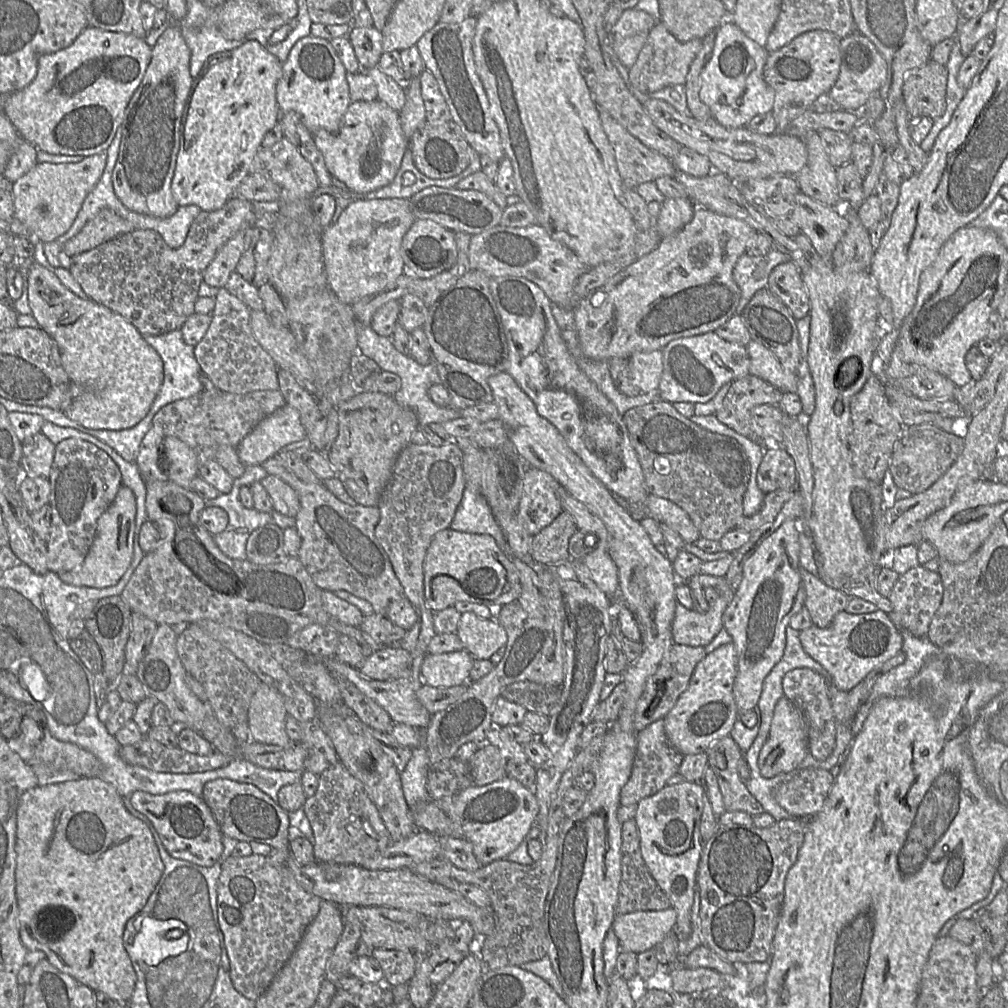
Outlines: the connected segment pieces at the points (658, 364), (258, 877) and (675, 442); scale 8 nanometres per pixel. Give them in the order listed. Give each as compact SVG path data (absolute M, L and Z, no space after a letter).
M662 351L635 352L629 360L632 379L641 393L657 393L663 371Z
M262 855L231 856L221 863L217 884L217 916L230 963L230 979L240 994L256 1001L294 953L306 928L319 913L322 899L306 892L286 865L273 867Z
M659 400L632 408L622 416L638 457L648 494L667 499L689 516L702 538L720 541L744 518L743 498L750 480L750 463L743 447L733 438L710 432L681 415L673 404Z

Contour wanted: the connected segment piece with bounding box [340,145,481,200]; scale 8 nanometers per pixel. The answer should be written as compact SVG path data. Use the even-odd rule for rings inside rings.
M468 145L470 155L469 166L459 175L448 179L431 179L423 175L415 166L412 153L408 147L406 150L399 172L394 181L365 195L359 195L352 191L341 191L341 196L353 200L373 200L373 199L410 199L416 193L431 186L442 188L454 188L458 182L469 175L481 171L480 155Z

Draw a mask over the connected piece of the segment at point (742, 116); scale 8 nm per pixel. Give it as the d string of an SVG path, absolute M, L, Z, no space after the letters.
M728 14L728 19L716 30L711 60L700 76L699 97L719 124L733 129L746 127L755 116L772 113L775 92L763 78L768 54L765 47L748 38Z

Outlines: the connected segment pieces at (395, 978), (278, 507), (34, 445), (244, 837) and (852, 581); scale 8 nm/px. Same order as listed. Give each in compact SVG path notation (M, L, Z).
M375 948L371 957L379 963L384 973L384 987L407 984L414 975L415 959L409 951Z
M268 475L261 482L273 504L273 511L296 518L300 510L300 499L296 491L275 475Z
M42 432L27 438L22 444L22 475L49 478L56 445Z
M220 778L204 785L201 798L211 810L223 836L239 842L263 843L273 849L288 851L291 828L289 815L256 786Z
M815 549L815 562L818 577L829 587L837 589L848 597L859 597L876 605L885 613L893 611L887 597L882 596L876 589L876 577L880 566L867 566L853 575L830 577L823 568L822 558Z

